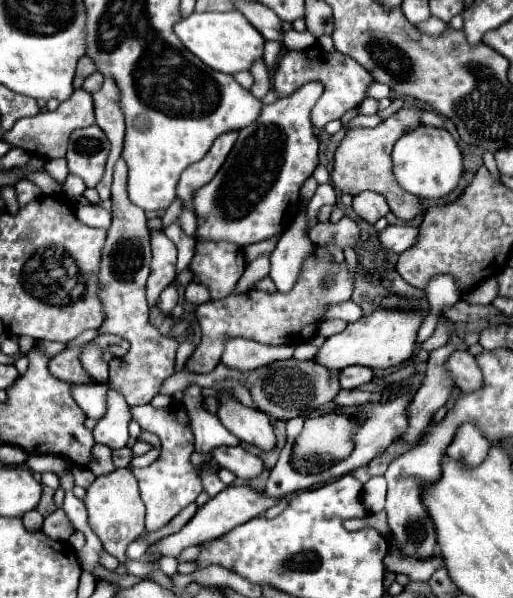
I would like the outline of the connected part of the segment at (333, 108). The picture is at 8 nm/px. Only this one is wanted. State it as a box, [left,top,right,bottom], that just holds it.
[274,44,372,128]

